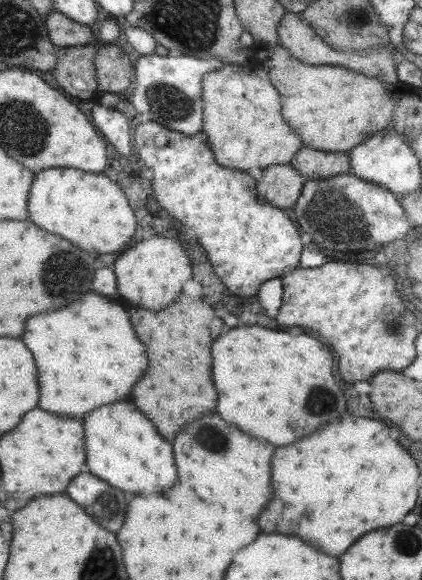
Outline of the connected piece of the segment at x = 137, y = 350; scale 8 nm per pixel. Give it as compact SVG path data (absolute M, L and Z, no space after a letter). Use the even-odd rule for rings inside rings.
M87 292L63 310L35 314L20 336L33 354L39 392L37 408L81 420L101 404L120 402L147 367L145 349L137 340L127 312L109 298Z

